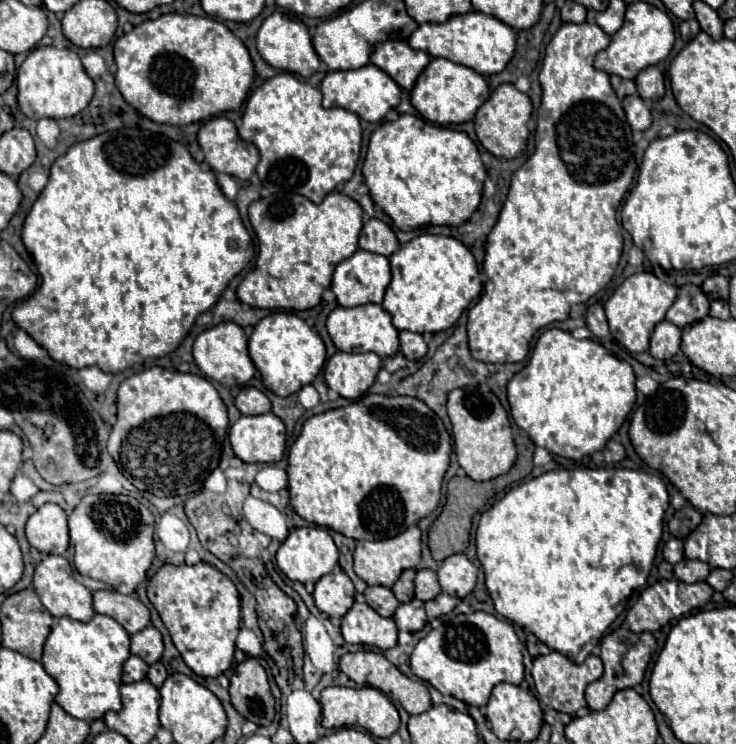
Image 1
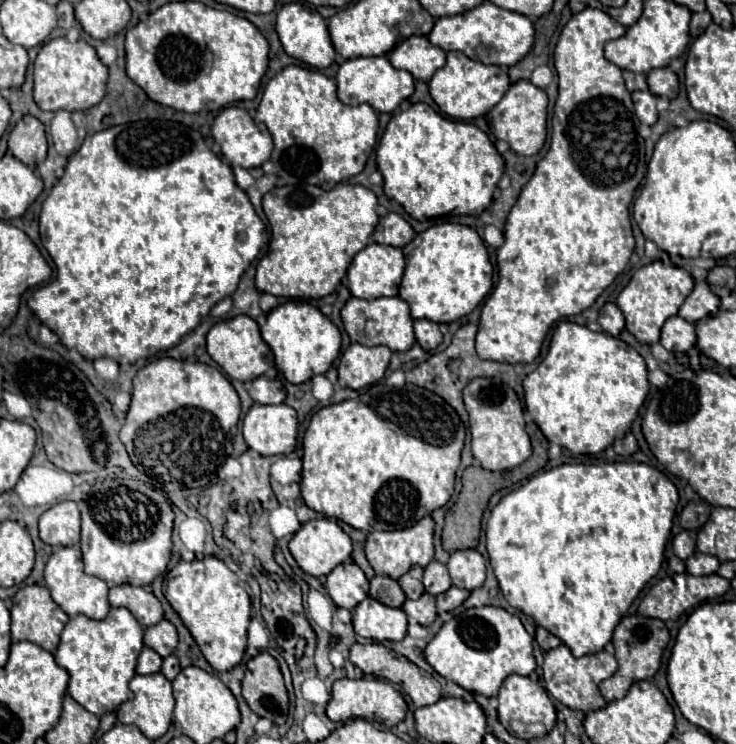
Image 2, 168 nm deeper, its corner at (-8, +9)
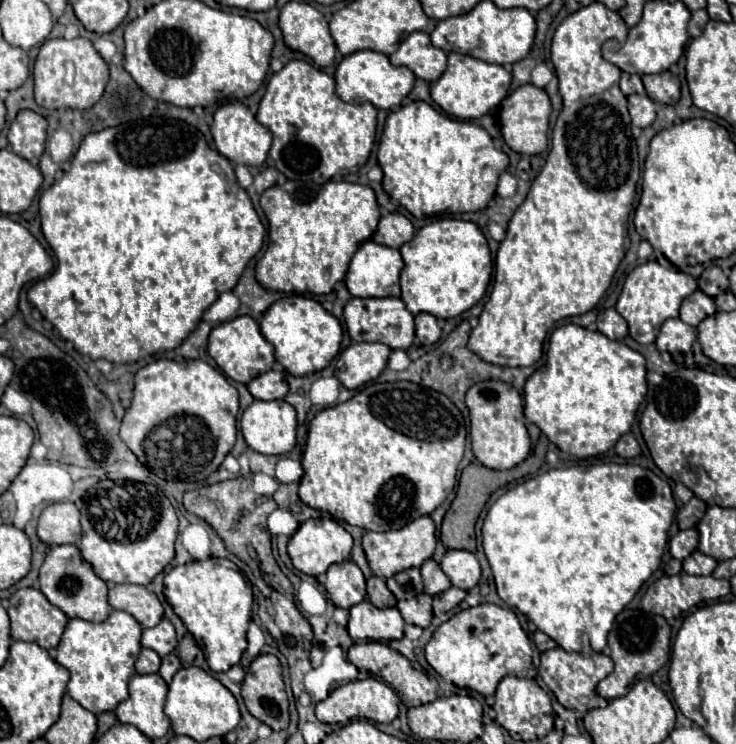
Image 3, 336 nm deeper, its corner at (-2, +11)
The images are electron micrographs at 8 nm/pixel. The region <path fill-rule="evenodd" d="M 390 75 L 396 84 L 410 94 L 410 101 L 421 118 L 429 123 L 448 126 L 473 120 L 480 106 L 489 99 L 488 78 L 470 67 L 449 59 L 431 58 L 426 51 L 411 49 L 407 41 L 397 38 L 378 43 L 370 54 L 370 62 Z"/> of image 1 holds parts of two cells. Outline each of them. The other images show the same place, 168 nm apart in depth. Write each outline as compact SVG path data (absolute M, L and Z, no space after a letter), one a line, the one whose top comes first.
M394 38L382 41L374 47L369 63L390 75L401 90L409 92L430 59L431 55L426 51L411 49L407 41Z
M431 58L416 84L409 91L410 101L421 118L429 123L448 126L473 120L480 106L489 99L488 78L470 67L452 63L449 59Z

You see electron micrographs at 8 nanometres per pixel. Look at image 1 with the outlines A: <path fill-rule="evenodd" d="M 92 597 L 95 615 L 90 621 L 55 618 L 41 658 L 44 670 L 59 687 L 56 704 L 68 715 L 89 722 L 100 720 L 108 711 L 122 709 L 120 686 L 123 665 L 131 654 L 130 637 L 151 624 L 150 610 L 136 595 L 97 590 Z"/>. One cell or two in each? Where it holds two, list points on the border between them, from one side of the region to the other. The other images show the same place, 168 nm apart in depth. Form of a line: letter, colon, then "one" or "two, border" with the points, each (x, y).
A: two, border (95, 613), (98, 612), (111, 616), (130, 636)

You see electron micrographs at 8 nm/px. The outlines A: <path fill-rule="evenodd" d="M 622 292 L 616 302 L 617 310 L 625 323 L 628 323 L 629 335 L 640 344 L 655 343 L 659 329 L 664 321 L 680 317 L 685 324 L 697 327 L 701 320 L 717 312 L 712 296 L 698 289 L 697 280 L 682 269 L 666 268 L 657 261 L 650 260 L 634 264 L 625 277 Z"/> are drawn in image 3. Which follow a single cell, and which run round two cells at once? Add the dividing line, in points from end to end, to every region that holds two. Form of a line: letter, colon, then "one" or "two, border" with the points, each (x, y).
A: two, border (697, 289), (692, 291), (681, 302), (678, 310), (679, 316)

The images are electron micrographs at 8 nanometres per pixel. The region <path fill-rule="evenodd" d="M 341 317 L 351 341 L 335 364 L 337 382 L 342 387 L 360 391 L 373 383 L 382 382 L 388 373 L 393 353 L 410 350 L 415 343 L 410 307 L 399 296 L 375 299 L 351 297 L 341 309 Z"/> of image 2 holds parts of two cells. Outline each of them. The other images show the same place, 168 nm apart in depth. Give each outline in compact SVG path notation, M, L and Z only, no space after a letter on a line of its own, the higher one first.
M399 296L375 299L351 297L341 309L341 317L351 343L368 347L384 345L390 348L392 353L410 350L415 343L414 319L411 316L410 307Z
M350 343L335 364L337 382L352 390L366 389L382 382L388 373L393 353L387 346L368 347Z

